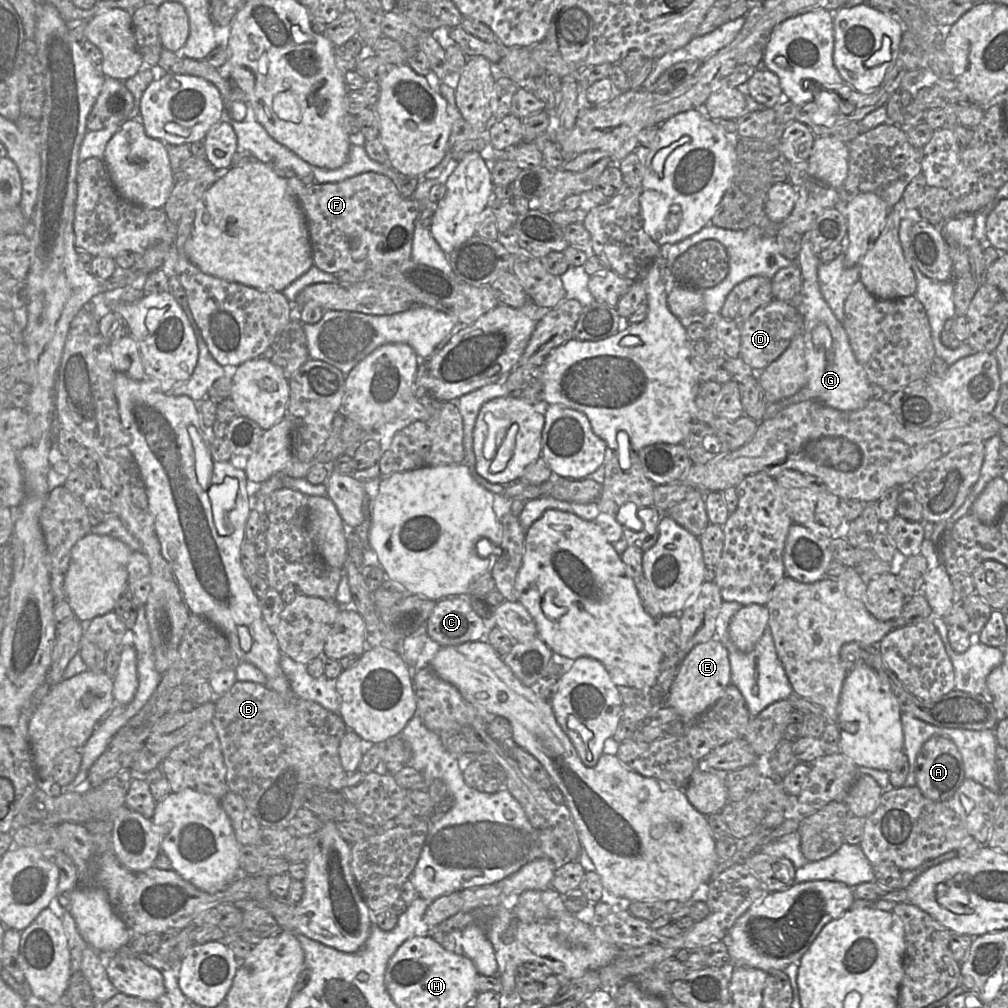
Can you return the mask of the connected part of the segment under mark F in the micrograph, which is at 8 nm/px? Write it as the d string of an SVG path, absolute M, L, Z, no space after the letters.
M293 171L278 172L297 198L309 230L313 265L327 273L347 272L360 279L375 276L381 269L411 258L415 219L421 211L421 203L404 198L394 182L376 172L366 172L341 182L307 185Z

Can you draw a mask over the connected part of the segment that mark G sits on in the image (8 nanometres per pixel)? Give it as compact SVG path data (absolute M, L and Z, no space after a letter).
M803 235L798 257L802 298L797 309L803 316L802 333L805 344L807 380L799 394L781 403L786 407L802 401L814 400L840 411L859 410L873 397L886 398L886 395L876 394L875 386L870 383L863 367L853 354L843 323L834 316L825 302L818 282L819 265L819 254L815 252L813 244Z

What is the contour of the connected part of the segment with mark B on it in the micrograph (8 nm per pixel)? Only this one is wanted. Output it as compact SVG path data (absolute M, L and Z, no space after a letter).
M236 681L231 689L219 697L214 697L215 711L212 720L217 731L224 762L227 768L226 780L229 789L244 798L247 805L255 815L261 828L288 829L292 819L296 816L300 807L304 790L309 790L314 786L325 787L330 790L341 790L346 785L346 776L348 773L343 769L339 756L339 746L341 739L347 731L343 718L340 713L328 711L320 704L302 699L298 696L293 698L283 698L276 691L266 685L249 681Z

